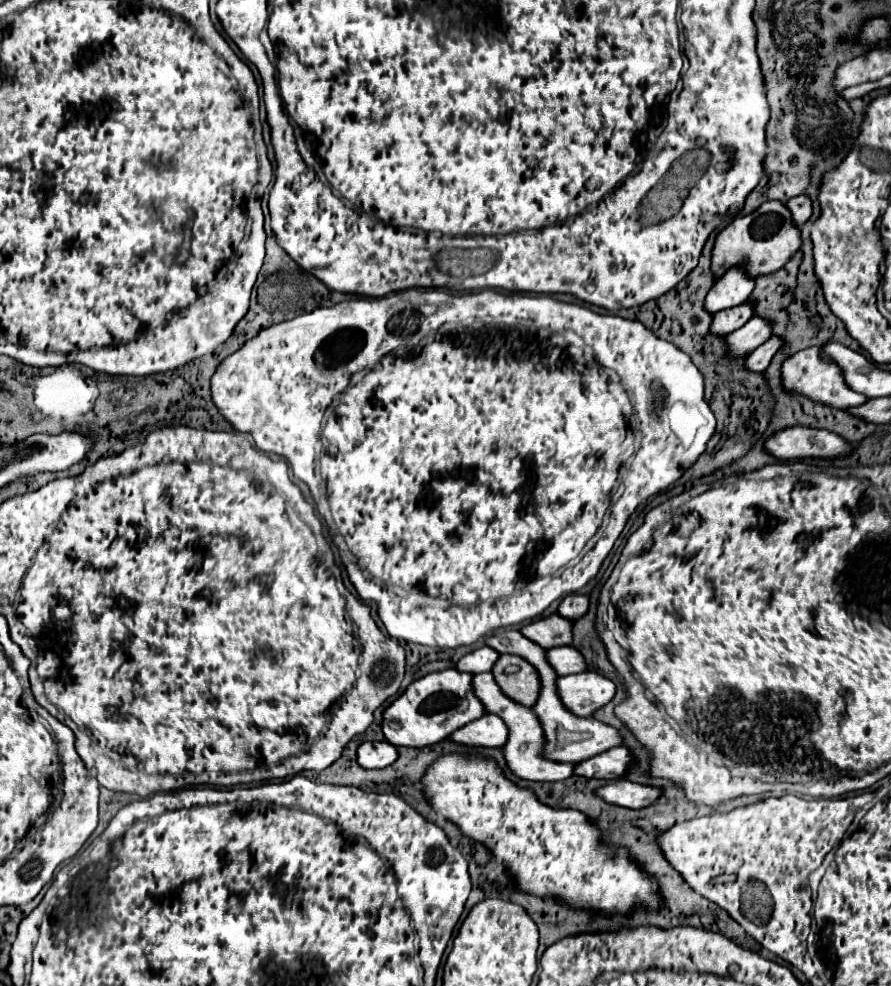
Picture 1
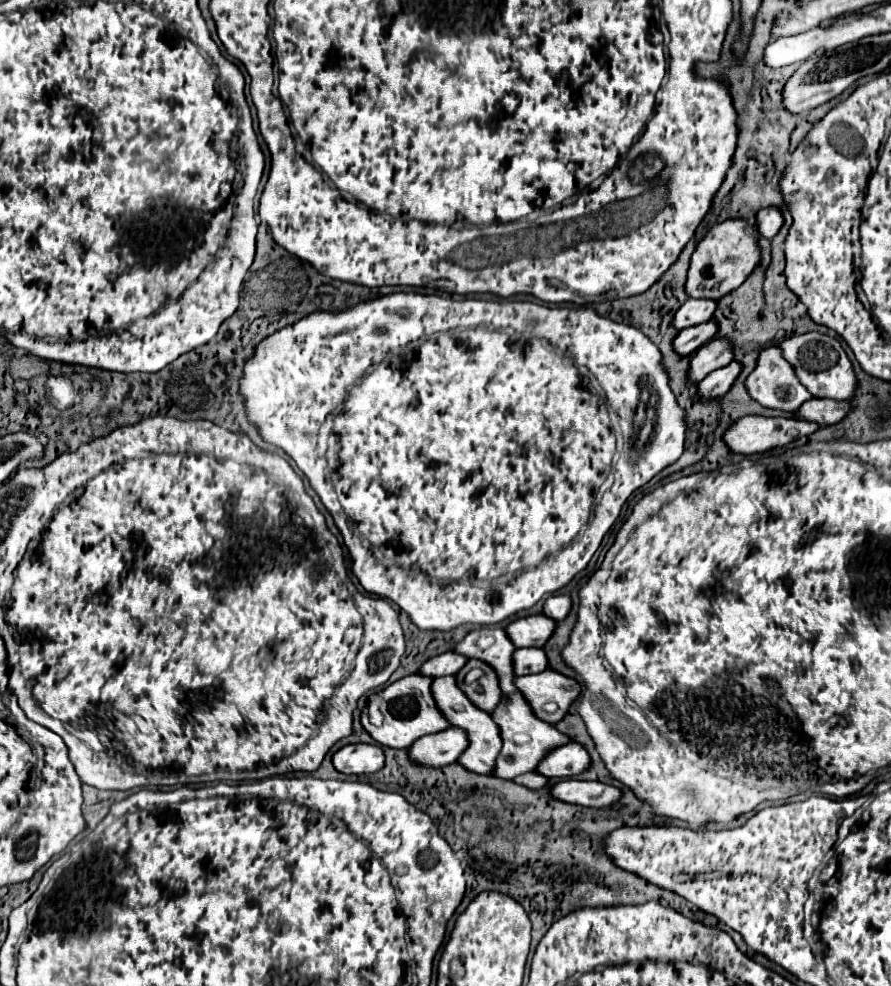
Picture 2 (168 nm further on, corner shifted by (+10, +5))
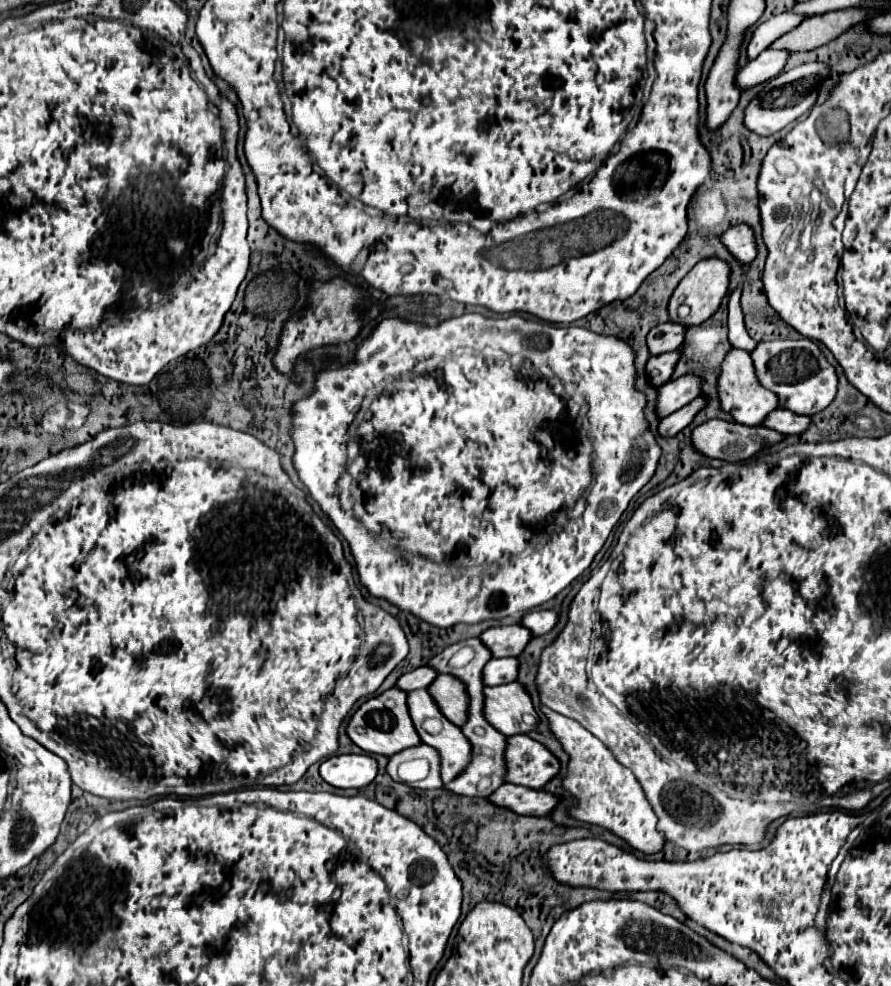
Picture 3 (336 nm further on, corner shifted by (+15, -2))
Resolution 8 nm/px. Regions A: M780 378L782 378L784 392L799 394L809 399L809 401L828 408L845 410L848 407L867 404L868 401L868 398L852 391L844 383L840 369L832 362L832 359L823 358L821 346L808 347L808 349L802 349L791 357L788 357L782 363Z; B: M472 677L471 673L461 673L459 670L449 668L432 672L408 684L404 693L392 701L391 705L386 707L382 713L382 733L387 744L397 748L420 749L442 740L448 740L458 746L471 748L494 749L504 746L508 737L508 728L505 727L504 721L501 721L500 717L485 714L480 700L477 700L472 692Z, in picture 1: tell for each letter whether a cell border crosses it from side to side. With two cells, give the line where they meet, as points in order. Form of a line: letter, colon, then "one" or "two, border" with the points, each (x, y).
A: one
B: two, border (484, 713), (482, 716), (454, 730), (447, 739)

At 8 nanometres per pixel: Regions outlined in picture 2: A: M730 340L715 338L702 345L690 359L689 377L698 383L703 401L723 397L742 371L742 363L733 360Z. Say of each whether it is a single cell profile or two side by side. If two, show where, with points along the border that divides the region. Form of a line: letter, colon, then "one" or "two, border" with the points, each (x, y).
A: two, border (733, 361), (710, 371), (698, 383)

